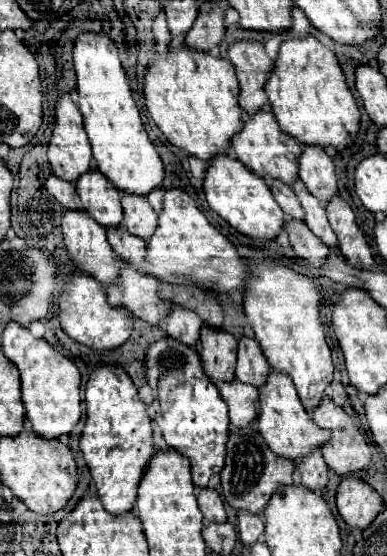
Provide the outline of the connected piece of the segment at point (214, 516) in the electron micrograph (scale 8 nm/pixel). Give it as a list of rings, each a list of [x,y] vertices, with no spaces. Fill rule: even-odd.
[[[207,487],[207,491],[199,491],[197,501],[199,501],[199,509],[201,509],[203,517],[209,523],[225,523],[227,521],[223,501],[221,501],[221,497],[219,497],[219,493],[215,489]]]

